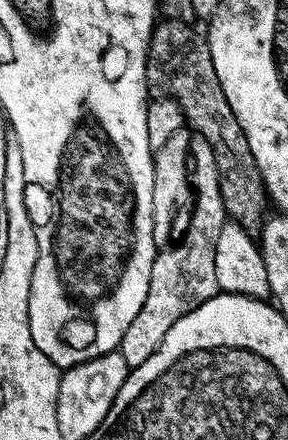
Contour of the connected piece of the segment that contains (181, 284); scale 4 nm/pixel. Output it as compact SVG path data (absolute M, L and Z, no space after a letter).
M192 140L189 172L191 188L195 190L193 219L189 223L189 231L183 234L178 243L156 252L145 303L141 311L137 311L137 319L129 323L129 331L125 331L117 350L125 355L125 363L129 367L145 363L145 359L149 359L149 355L161 347L161 339L165 339L169 327L173 327L177 319L189 315L189 311L201 307L201 303L213 299L220 292L217 267L213 267L213 259L217 255L217 238L221 235L221 227L229 218L221 199L217 155L213 155L213 147L209 147L209 143Z

